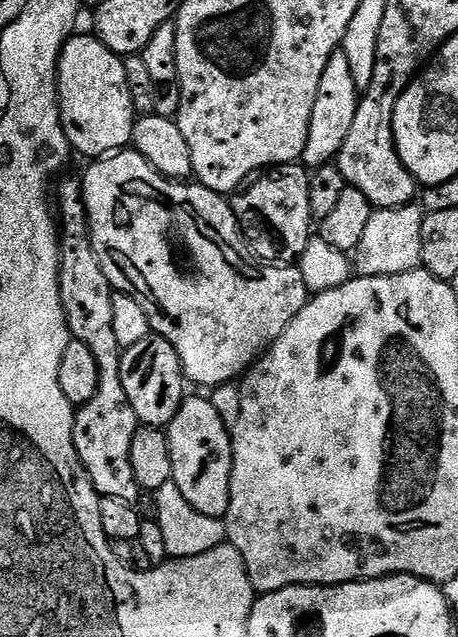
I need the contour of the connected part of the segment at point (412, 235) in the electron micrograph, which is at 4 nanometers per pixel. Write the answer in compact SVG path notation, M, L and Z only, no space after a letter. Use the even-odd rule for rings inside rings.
M412 202L400 208L377 208L369 218L369 226L353 253L353 268L360 276L396 276L416 271L422 265L421 226L424 209Z

